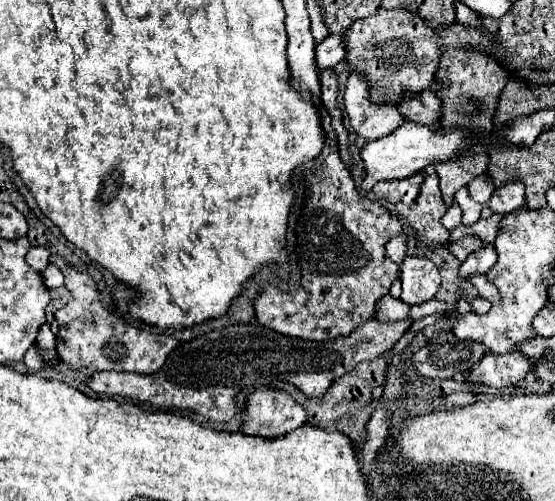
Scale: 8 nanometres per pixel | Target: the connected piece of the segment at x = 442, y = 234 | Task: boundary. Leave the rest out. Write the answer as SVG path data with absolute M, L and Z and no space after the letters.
M433 166L426 168L424 184L420 186L420 196L416 198L416 204L398 204L396 212L398 216L406 218L410 226L418 232L418 248L422 252L444 246L448 242L450 232L440 224L440 218L446 212L446 204L442 202L439 179Z

